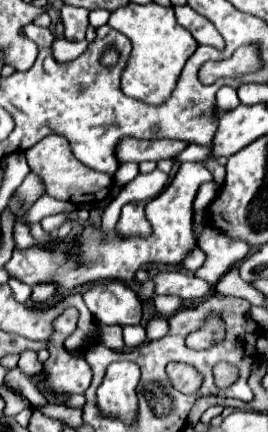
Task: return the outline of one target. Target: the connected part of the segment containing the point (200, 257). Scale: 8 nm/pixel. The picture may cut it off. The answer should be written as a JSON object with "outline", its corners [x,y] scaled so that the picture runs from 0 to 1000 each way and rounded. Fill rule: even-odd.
{"outline":[[[724,574],[724,579],[716,579],[716,588],[701,593],[701,602],[687,602],[687,611],[679,611],[679,616],[687,616],[694,625],[709,625],[709,630],[731,630],[761,602],[765,588],[743,574]]]}

